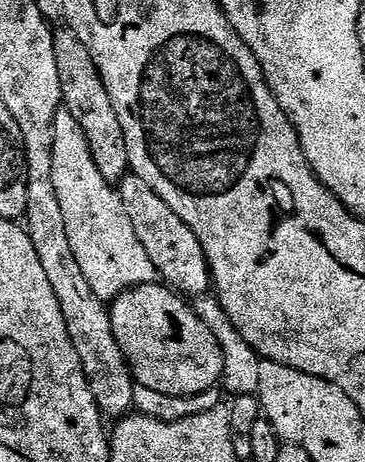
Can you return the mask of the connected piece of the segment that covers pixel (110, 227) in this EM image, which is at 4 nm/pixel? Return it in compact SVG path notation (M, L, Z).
M54 144L52 176L84 176L84 192L76 192L76 200L84 196L84 220L80 220L84 228L72 228L72 192L68 192L68 208L63 211L68 212L66 234L76 232L67 251L78 262L79 275L97 300L111 302L128 288L157 283L154 262L150 262L150 254L142 250L142 242L138 242L138 234L134 234L134 226L120 200L120 193L105 182L102 174L98 174L88 144Z

